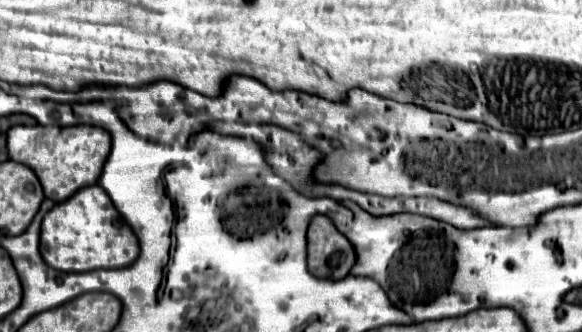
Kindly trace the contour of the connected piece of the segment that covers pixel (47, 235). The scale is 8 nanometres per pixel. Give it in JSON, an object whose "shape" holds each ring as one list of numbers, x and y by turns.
{"shape":[[98,184,86,186,78,190,74,196,70,196,68,200,56,204,42,220,40,254,46,260,46,264,56,270,86,272,86,270,96,270,96,268,124,268,124,266,130,266,138,258,138,252,140,252,140,246,138,246,136,234,132,232,128,222,120,216,110,196,106,194,106,190]]}

